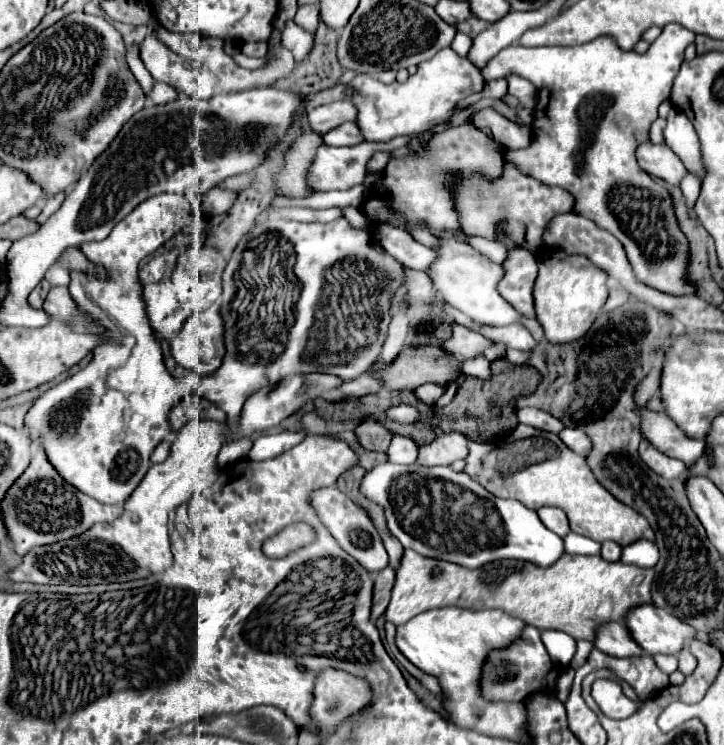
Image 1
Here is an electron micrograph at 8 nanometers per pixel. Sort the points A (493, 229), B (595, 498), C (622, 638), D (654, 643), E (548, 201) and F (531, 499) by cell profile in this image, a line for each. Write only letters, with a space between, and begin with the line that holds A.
A E
B F
C
D

